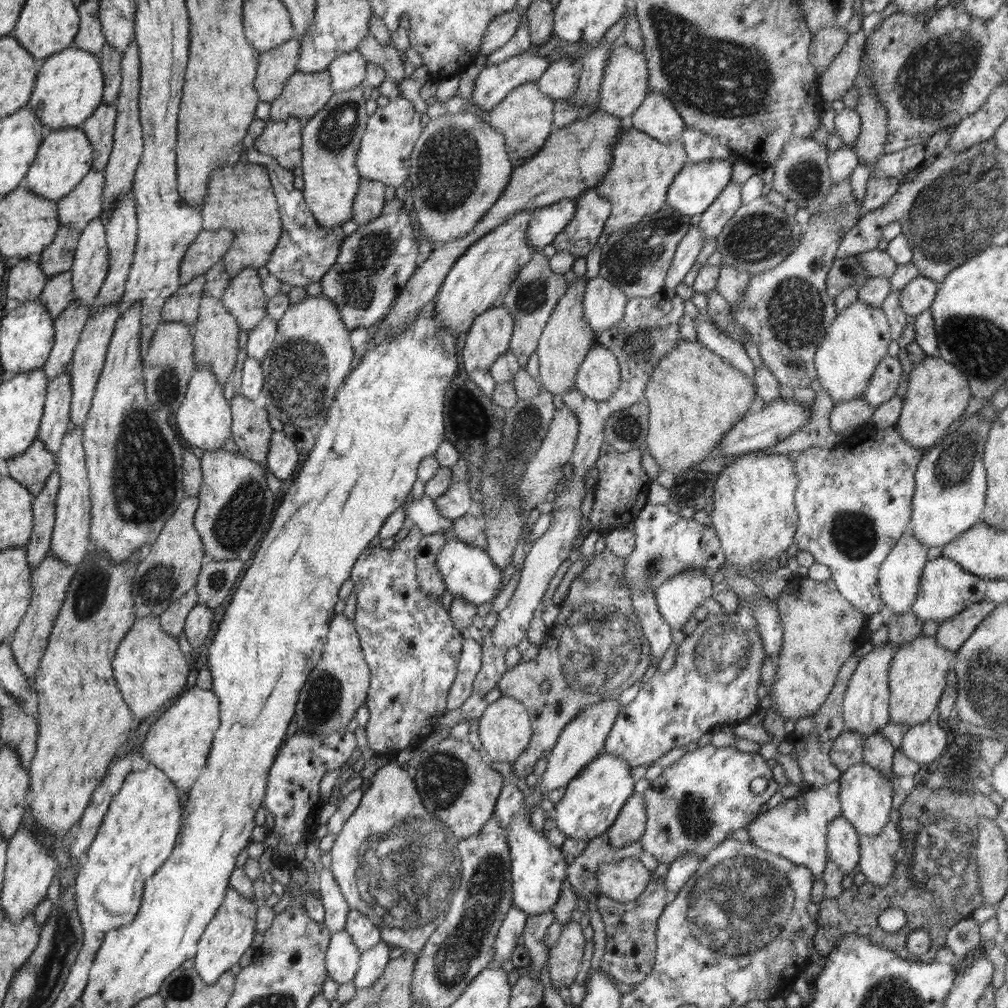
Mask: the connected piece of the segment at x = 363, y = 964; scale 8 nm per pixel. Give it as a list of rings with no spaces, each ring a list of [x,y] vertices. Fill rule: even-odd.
[[[383,941],[372,950],[366,950],[360,956],[359,970],[354,978],[356,990],[364,990],[374,986],[374,982],[382,976],[386,964],[390,961],[390,946]]]

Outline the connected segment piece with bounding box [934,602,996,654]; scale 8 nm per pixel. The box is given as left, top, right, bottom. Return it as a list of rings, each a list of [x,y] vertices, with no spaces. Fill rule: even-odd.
[[[976,602],[962,610],[956,617],[939,624],[935,639],[937,643],[952,654],[964,644],[974,629],[996,608],[994,602]]]

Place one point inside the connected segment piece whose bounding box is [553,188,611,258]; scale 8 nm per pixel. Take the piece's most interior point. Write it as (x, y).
(580, 235)

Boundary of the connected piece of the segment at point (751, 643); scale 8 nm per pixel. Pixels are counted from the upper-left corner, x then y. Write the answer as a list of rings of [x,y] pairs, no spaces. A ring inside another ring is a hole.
[[[740,602],[736,614],[727,612],[708,615],[701,620],[695,631],[686,635],[676,651],[674,665],[665,673],[657,671],[642,685],[636,698],[620,707],[620,712],[608,733],[605,753],[616,755],[631,767],[652,765],[673,748],[688,746],[698,741],[702,734],[710,732],[717,724],[734,726],[759,710],[760,701],[756,689],[761,683],[760,669],[767,657],[759,633],[757,620],[746,602]]]

